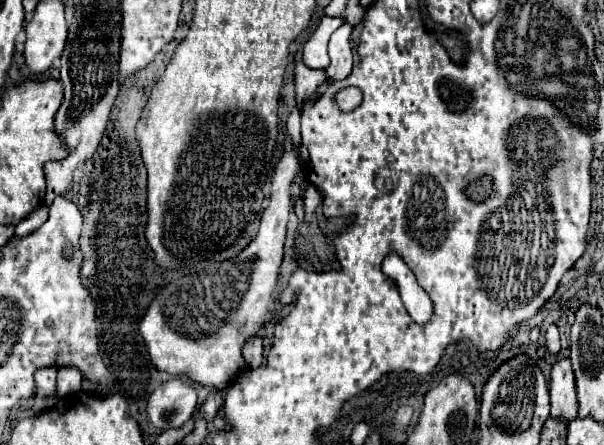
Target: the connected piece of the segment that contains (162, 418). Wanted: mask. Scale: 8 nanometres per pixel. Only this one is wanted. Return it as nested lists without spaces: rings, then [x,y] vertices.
[[[172,377],[170,381],[162,383],[148,401],[148,419],[156,429],[172,429],[172,427],[182,427],[196,411],[198,405],[198,397],[196,397],[196,389],[192,383],[184,383],[182,377]]]

